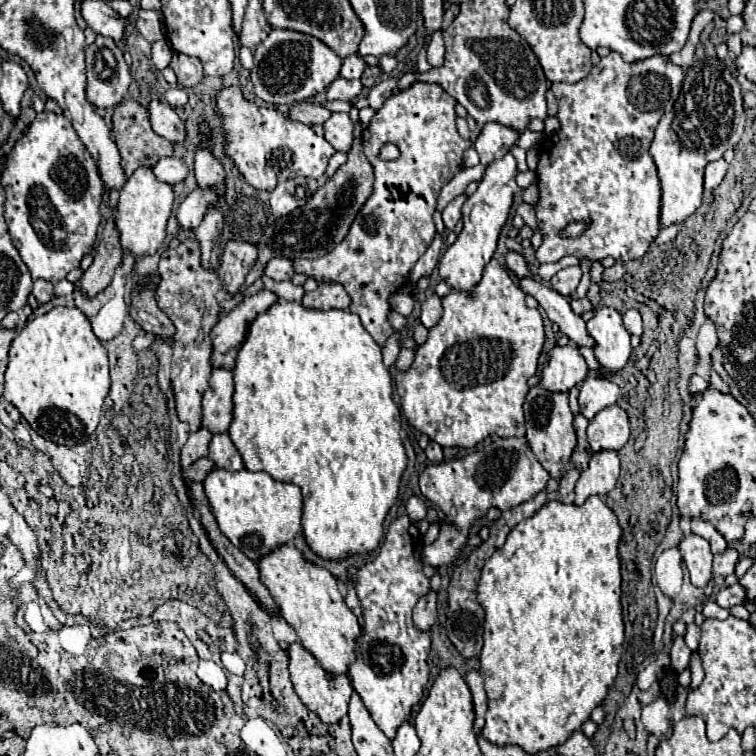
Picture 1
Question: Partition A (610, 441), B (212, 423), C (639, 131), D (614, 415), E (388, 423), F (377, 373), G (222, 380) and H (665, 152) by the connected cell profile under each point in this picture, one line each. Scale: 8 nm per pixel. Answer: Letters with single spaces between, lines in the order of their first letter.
A D
B G
C
E F
H

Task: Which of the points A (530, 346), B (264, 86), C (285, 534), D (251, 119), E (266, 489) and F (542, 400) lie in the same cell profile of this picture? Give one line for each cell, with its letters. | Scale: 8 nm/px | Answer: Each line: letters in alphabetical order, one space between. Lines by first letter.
A
B
C E
D
F

